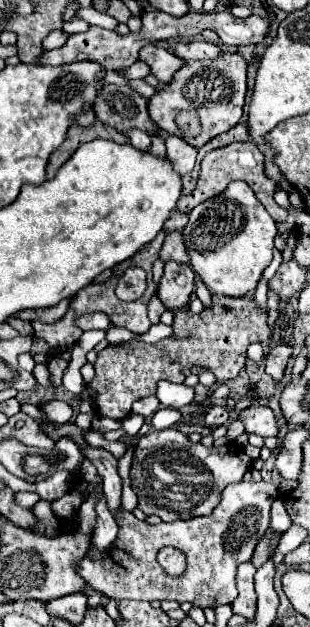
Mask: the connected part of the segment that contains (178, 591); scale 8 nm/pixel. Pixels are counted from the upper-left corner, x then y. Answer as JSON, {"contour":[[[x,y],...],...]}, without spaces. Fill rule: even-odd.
{"contour":[[[270,481],[234,483],[222,493],[222,501],[208,517],[188,521],[150,525],[138,521],[130,511],[120,511],[118,537],[106,551],[106,563],[92,563],[86,555],[80,573],[92,589],[106,593],[110,599],[144,599],[144,601],[190,601],[196,607],[218,607],[236,599],[236,567],[250,561],[258,539],[270,527],[270,505],[278,497],[278,487]],[[172,545],[186,555],[188,569],[182,577],[170,577],[156,561],[158,549]]]}

